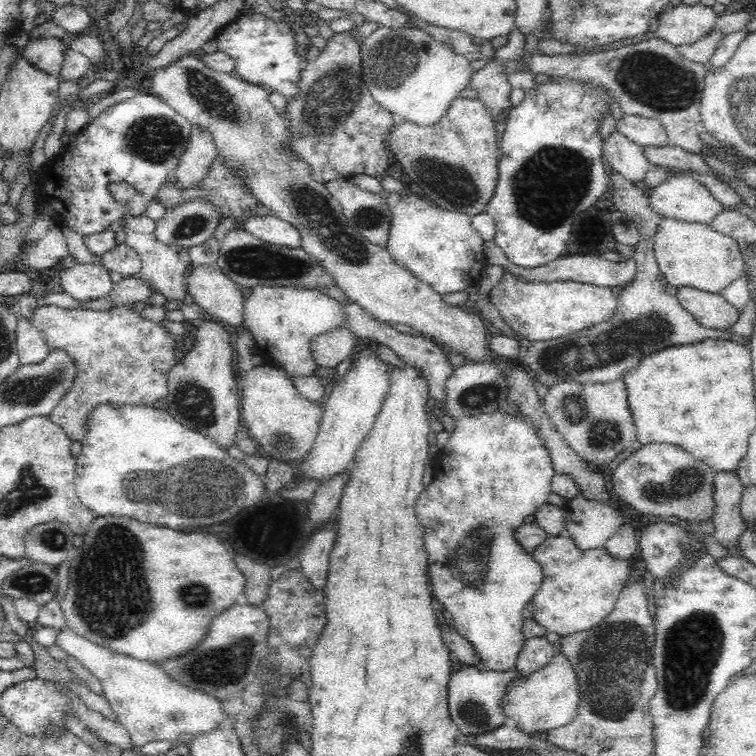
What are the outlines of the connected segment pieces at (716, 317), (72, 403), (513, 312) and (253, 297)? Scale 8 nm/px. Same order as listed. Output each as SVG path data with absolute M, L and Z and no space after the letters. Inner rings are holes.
M688 286L676 288L676 299L703 327L724 330L738 320L738 311L719 293L709 293Z
M44 305L36 308L31 318L32 324L44 336L51 350L65 350L76 364L76 376L64 398L49 414L49 419L56 423L71 440L82 440L86 436L86 418L88 412L102 402L113 402L117 406L137 404L153 406L167 394L166 378L168 368L176 364L174 348L176 340L172 333L160 328L156 322L142 320L140 314L132 312L132 308L117 306L109 311L76 310L58 305Z
M508 271L488 293L506 324L531 342L552 340L607 321L616 312L614 288L578 282L525 283Z
M256 286L256 288L252 287L251 289L250 296L244 301L243 326L254 335L256 349L265 355L267 361L271 361L271 358L275 360L276 366L272 366L280 368L287 376L313 376L313 374L316 374L317 366L316 361L312 358L310 341L316 335L321 335L340 327L349 330L347 316L343 312L345 303L316 289L274 286Z

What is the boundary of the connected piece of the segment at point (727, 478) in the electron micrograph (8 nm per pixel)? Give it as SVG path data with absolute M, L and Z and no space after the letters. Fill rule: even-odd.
M737 472L715 474L716 514L712 518L714 523L714 538L732 551L737 546L742 531L747 529L742 521L740 506L741 495L745 490L738 479Z

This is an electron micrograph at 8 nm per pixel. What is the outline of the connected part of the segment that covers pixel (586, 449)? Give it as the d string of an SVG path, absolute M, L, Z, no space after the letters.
M622 378L607 383L559 382L548 388L542 401L566 444L595 468L605 468L637 440Z

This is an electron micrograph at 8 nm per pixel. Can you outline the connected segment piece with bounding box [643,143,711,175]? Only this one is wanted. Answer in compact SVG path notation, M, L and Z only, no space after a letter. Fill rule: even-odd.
M667 144L662 147L646 146L644 157L652 166L693 170L694 172L711 174L710 167L700 155L695 155L678 146Z

